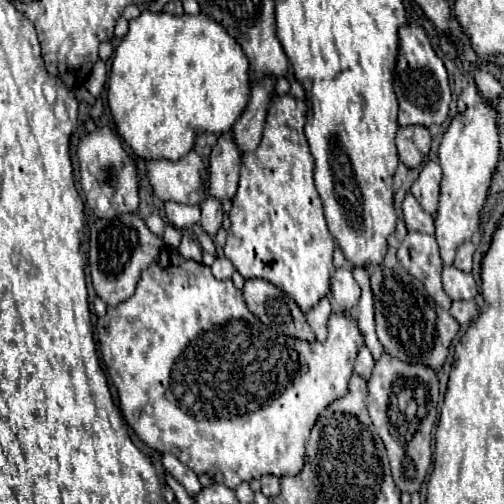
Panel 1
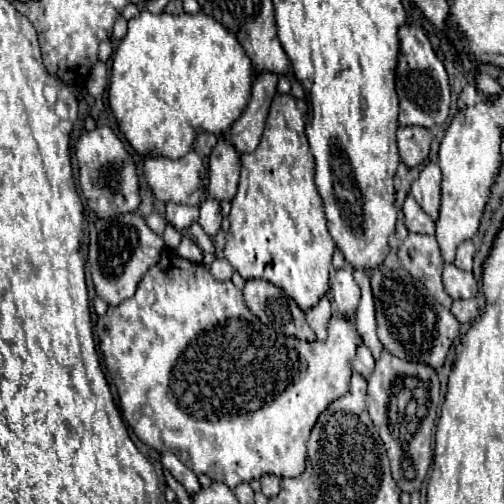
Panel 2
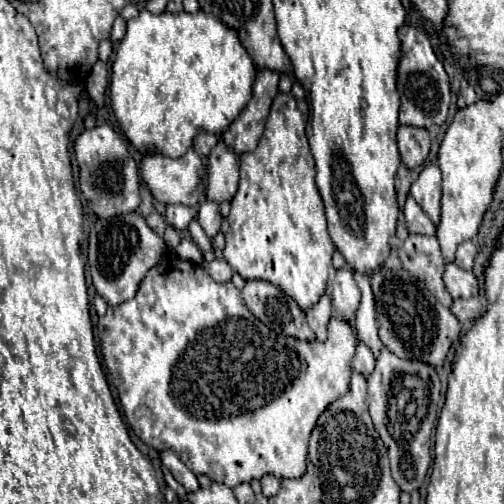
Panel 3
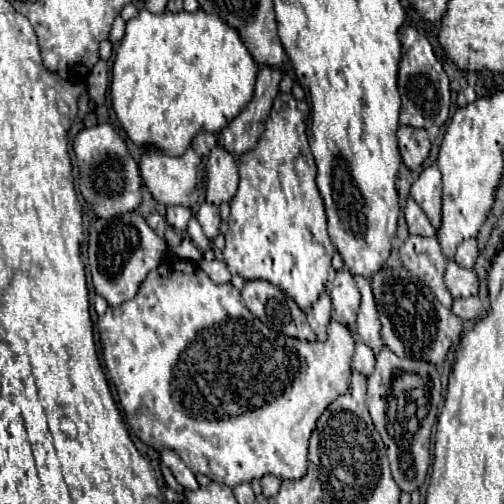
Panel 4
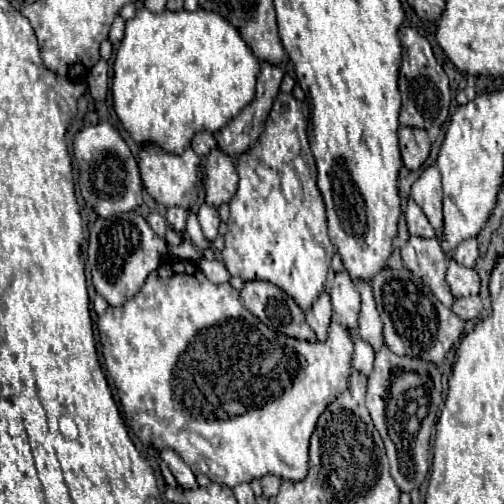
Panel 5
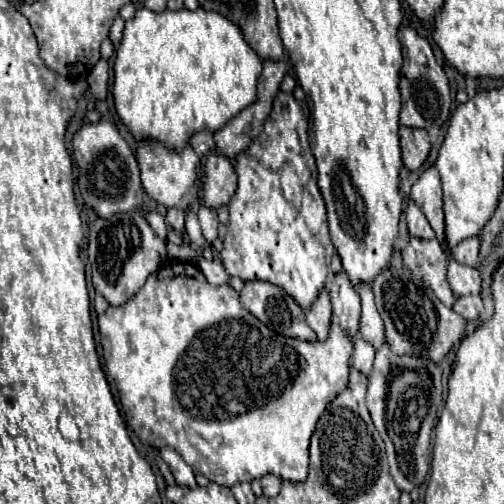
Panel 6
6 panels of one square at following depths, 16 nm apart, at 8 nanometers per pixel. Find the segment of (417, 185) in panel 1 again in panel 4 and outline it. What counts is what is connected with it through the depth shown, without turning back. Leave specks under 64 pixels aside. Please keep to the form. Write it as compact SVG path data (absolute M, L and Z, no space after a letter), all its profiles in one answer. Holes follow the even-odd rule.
M436 164L426 166L420 178L412 184L410 196L422 206L426 216L432 220L434 228L440 226L440 208L442 208L442 184L440 184L440 170Z

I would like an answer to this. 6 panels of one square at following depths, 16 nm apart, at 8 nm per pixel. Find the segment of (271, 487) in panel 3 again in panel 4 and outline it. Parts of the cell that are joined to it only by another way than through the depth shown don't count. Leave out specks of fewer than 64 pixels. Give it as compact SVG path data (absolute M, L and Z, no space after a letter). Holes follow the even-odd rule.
M264 476L264 478L260 478L260 482L262 482L262 494L266 496L266 498L270 498L270 496L276 496L278 494L278 490L280 490L280 478L276 478L276 476Z

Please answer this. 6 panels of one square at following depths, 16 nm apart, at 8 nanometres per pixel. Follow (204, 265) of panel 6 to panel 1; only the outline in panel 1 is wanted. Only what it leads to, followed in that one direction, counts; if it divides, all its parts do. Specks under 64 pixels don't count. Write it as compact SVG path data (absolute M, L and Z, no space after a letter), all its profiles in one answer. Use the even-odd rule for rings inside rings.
M222 256L222 258L216 258L210 268L212 268L212 274L214 274L218 280L226 280L226 278L230 278L232 272L234 272L232 262L230 262L228 258L224 258L224 256Z

